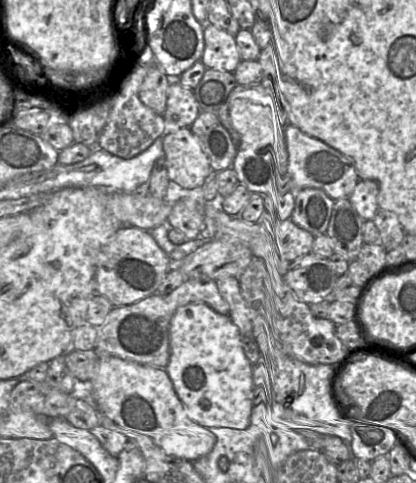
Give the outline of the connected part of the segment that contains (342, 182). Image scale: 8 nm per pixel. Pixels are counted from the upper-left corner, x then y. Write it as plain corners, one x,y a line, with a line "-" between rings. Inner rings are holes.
286,124
285,143
288,153
287,173
298,192
303,189
318,189
333,200
348,199
360,182
354,161
321,140
313,138
301,130

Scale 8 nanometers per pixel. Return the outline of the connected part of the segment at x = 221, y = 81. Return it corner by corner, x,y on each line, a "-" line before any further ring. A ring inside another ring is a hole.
207,69
193,93
201,112
218,114
220,122
239,145
240,135
233,129
228,111
230,96
236,86
233,72

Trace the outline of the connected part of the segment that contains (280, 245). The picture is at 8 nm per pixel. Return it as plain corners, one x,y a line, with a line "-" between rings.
262,213
258,222
273,235
279,255
286,261
296,261
311,253
313,235
297,227
289,219
278,220
275,215

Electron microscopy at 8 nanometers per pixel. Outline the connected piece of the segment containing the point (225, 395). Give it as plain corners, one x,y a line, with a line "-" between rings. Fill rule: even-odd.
188,304
173,314
169,329
169,362
165,370
188,416
200,426
245,429
250,425
254,407
251,364
242,348
242,337
229,315
215,312
205,304

